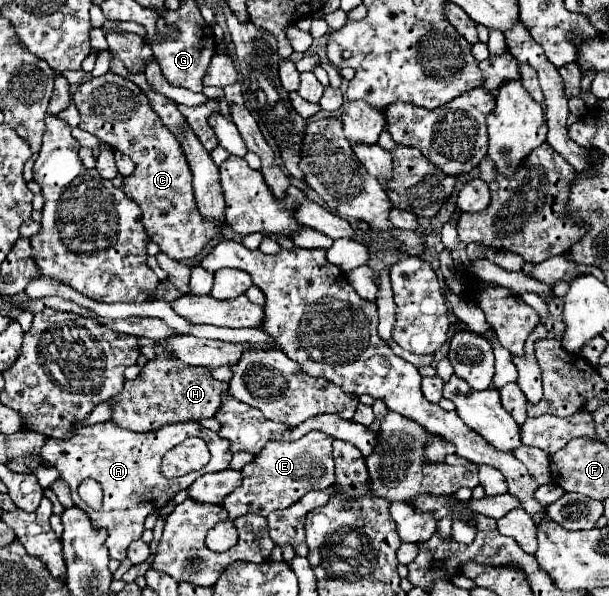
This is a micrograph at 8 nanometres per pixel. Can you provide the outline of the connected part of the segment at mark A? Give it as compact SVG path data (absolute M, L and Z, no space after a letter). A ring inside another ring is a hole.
M112 421L106 423L96 423L88 427L80 427L70 441L62 439L46 439L42 453L46 461L54 463L56 469L60 471L62 479L70 485L74 505L80 507L90 515L94 521L94 527L108 529L108 539L106 547L110 551L112 559L122 561L126 557L126 549L132 541L140 539L144 533L144 519L152 513L158 513L178 491L188 489L198 477L206 473L216 473L224 471L230 467L232 451L230 451L230 441L222 439L218 433L204 429L200 423L182 423L182 425L166 425L166 429L158 429L158 433L134 433L128 429L118 427ZM188 437L200 437L208 443L210 449L210 463L200 469L192 471L190 475L184 475L180 479L166 479L160 473L160 461L166 455L168 449L176 447ZM82 479L96 479L102 489L104 489L104 499L102 499L102 509L92 511L80 497L78 497L78 485Z

